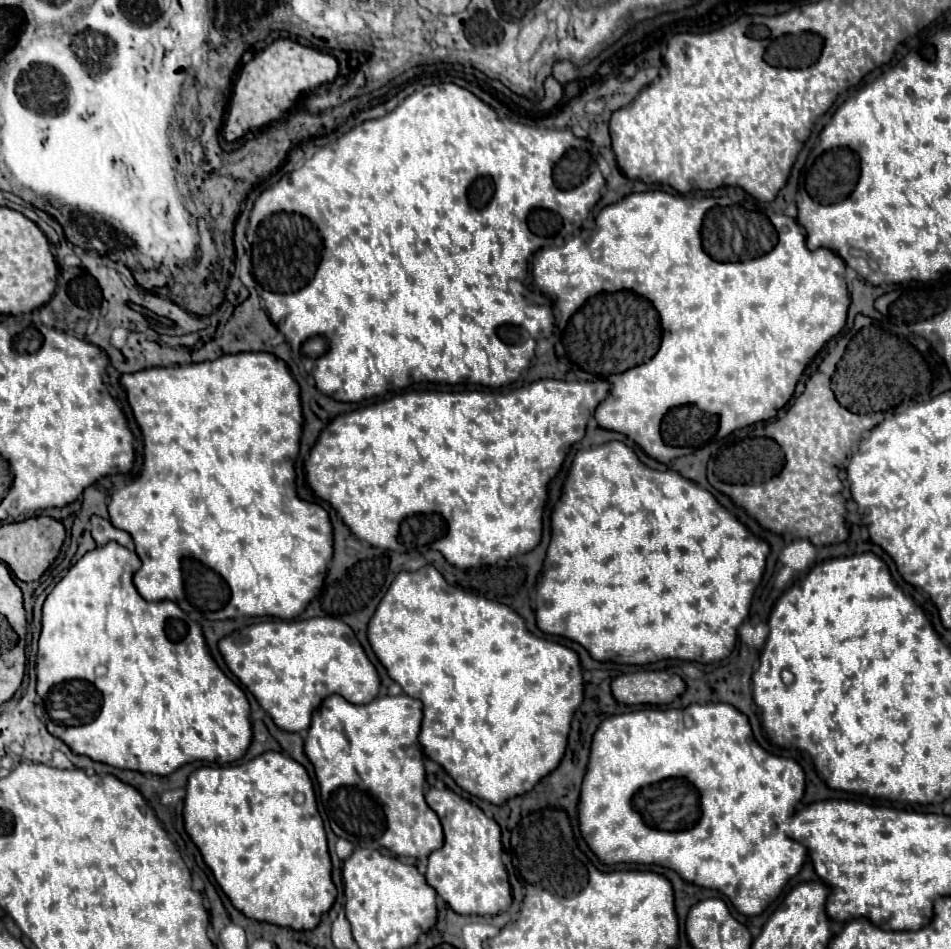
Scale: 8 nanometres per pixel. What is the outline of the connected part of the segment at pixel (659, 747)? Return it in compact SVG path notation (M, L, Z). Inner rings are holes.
M693 703L687 709L639 709L623 715L613 715L605 719L599 729L593 735L591 743L591 759L587 765L587 775L583 779L581 799L579 799L579 823L581 823L581 835L589 843L589 847L597 853L597 857L607 863L657 863L669 869L675 869L685 881L691 881L701 887L717 889L723 895L727 895L733 903L733 907L743 915L759 915L771 901L777 899L777 895L783 891L785 883L795 877L805 859L807 849L793 841L791 837L783 835L779 825L785 821L785 825L791 821L795 813L795 805L801 801L805 793L805 771L795 759L777 757L769 751L765 751L759 743L753 739L753 731L749 727L747 715L743 715L739 709L735 709L729 703L707 703L699 705Z

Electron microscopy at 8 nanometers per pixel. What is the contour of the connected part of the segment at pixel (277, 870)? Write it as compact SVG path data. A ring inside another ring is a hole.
M267 751L255 759L251 759L249 763L243 765L227 765L227 767L201 767L197 771L193 771L189 775L187 781L187 797L185 797L185 809L183 809L183 819L185 819L185 829L191 835L191 839L195 841L195 845L199 847L205 863L211 867L217 883L221 885L221 889L227 893L227 897L231 899L231 903L243 911L247 917L257 919L257 921L267 921L267 923L275 923L281 927L291 927L291 929L313 929L319 925L321 917L331 909L331 905L335 903L335 895L337 889L333 885L331 879L331 857L329 857L329 849L327 849L327 835L325 835L325 827L323 827L323 819L317 811L317 797L315 797L315 787L313 781L307 773L307 769L297 763L295 759L277 753L277 751Z

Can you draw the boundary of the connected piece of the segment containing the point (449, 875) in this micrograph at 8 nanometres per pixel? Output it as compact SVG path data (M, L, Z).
M431 787L425 793L427 805L439 815L445 845L429 855L425 879L459 915L499 915L511 903L511 885L501 859L501 829L477 805L449 788Z

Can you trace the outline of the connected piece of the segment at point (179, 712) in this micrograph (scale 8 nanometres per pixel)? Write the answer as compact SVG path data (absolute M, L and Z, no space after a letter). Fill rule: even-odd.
M109 541L107 545L85 553L45 599L43 629L41 629L41 637L39 637L39 657L37 657L37 705L41 707L41 711L39 711L41 719L45 721L49 733L53 733L61 741L65 741L73 749L73 753L87 755L93 761L101 761L101 763L107 763L107 765L119 767L119 769L131 769L131 771L153 773L153 775L169 775L175 769L179 769L181 765L193 763L193 761L209 761L209 763L225 765L225 763L233 763L233 761L241 759L245 755L245 751L249 749L251 737L253 737L253 727L251 727L251 719L249 719L251 707L249 707L245 691L219 669L219 665L215 663L215 659L211 657L211 653L207 649L203 629L197 621L189 619L189 615L185 611L181 611L179 605L173 601L153 603L153 601L145 601L137 593L137 589L133 585L133 575L139 567L141 567L141 561L135 551L125 549L117 541ZM99 665L107 667L107 675L99 677L95 673L95 669Z

